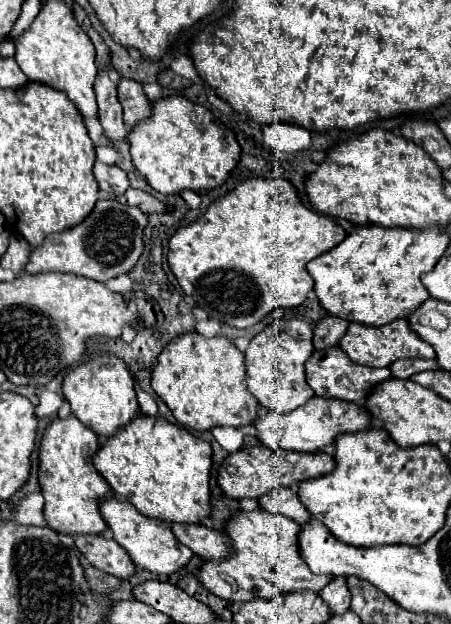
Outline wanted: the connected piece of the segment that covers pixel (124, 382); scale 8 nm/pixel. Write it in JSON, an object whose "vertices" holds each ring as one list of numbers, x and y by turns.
{"vertices":[[102,352,90,356,84,364,74,366,62,380,62,394,68,400,72,414,78,416,98,436,112,436,116,428,122,428,138,414,138,400,132,384,132,374,126,364,114,354]]}

